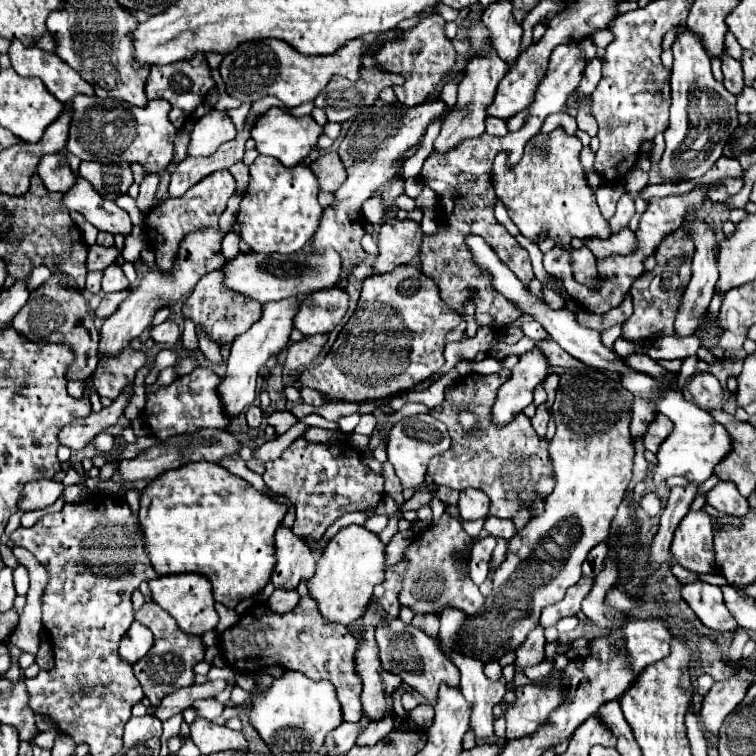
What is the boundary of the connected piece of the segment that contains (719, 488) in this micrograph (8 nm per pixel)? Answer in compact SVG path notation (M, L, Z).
M720 481L708 495L706 503L712 505L716 511L734 515L734 517L744 517L748 513L748 499L742 497L736 489L734 483L730 481Z

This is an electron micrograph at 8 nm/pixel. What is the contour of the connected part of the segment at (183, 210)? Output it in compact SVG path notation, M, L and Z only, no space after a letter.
M224 169L224 171L204 177L200 183L190 187L182 197L168 199L148 213L146 229L148 229L148 237L156 253L156 267L160 271L172 269L174 257L178 253L178 245L184 239L184 235L188 235L190 231L198 227L218 227L218 217L224 213L226 203L234 191L236 191L236 179L230 175L230 171Z

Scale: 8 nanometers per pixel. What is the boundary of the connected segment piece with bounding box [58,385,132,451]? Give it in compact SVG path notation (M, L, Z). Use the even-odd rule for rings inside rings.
M128 385L124 389L124 393L110 407L104 407L98 413L90 413L84 419L74 419L72 423L64 425L60 429L58 443L70 447L72 451L74 449L84 449L100 431L104 431L110 425L116 425L118 423L118 419L124 413L130 397L132 397L132 391L130 391L130 385Z

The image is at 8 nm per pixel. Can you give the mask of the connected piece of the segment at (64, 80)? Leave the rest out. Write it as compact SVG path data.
M20 41L10 45L12 69L22 77L38 77L46 89L62 103L70 103L74 95L94 95L92 85L88 85L70 65L66 65L58 55L40 51L36 47L24 47Z

